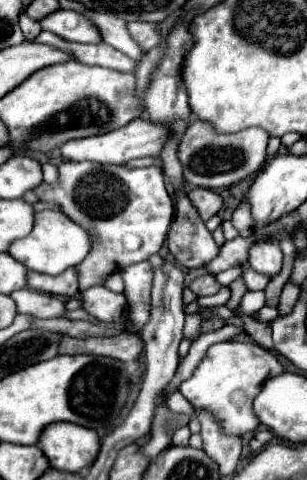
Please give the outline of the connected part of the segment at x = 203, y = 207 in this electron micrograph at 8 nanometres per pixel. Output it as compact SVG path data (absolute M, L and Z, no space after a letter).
M195 187L193 191L189 191L189 199L203 221L209 221L221 209L221 197L211 189Z

